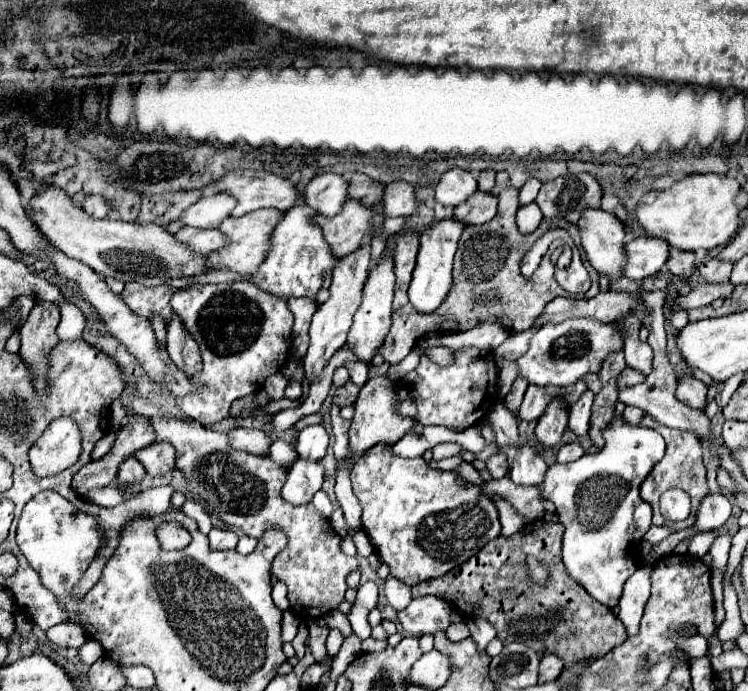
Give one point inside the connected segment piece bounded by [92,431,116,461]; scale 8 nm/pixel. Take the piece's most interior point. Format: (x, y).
(105, 443)

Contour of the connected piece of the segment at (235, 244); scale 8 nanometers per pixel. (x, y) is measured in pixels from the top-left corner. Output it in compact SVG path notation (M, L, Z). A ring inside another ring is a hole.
M258 209L258 211L246 213L244 217L228 217L220 225L220 231L230 237L230 245L210 253L210 267L232 269L238 273L256 273L272 247L272 231L276 223L280 223L280 217L284 217L284 213L276 209Z

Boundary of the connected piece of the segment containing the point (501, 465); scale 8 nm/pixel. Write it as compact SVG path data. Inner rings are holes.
M498 451L496 455L492 455L486 461L486 467L488 467L488 471L490 471L490 475L494 479L500 479L500 477L506 477L508 475L508 463L506 463L506 455L502 451Z

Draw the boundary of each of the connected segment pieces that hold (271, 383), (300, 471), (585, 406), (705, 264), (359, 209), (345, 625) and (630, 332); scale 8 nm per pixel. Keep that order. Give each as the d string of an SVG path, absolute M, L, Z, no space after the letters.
M276 373L276 375L272 375L272 377L266 381L264 389L266 389L268 395L276 401L276 399L282 399L282 397L284 397L286 385L288 385L288 379L286 379L282 373Z
M298 457L288 471L288 479L282 487L282 497L294 505L310 503L314 493L322 487L322 483L324 483L324 463L322 461L312 463L310 459Z
M590 390L586 391L580 401L576 405L570 407L570 423L568 429L578 435L588 439L588 429L590 429L590 411L594 401L594 393Z
M708 257L698 265L698 271L708 283L726 283L732 271L732 263L724 263L720 257Z
M348 199L344 203L344 211L336 217L322 217L318 215L318 225L324 231L324 237L328 239L328 245L332 247L332 253L342 259L350 255L352 251L360 249L360 245L366 243L366 239L372 239L374 219L376 211L372 207L364 207L356 199Z
M332 611L332 613L328 613L326 617L326 623L328 623L328 627L336 627L336 629L340 629L342 631L342 635L348 635L352 629L350 629L350 623L348 623L348 617L342 613L342 611Z
M628 315L624 319L624 355L626 365L648 375L652 371L652 349L648 343L638 339L640 319L636 315Z

